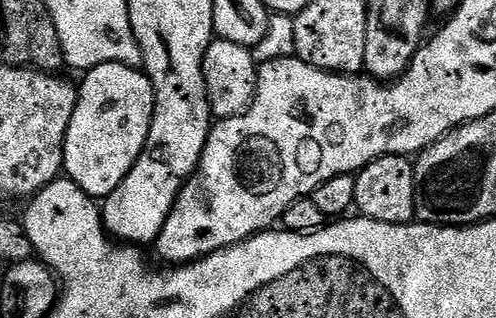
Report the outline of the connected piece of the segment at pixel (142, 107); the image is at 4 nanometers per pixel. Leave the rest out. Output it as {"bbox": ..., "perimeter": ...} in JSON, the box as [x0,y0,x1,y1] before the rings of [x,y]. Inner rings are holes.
{"bbox":[64,63,156,199],"perimeter":[[[102,63],[83,74],[74,115],[66,131],[64,168],[67,180],[93,199],[108,197],[130,175],[150,135],[156,106],[152,80],[140,69],[122,63]]]}

